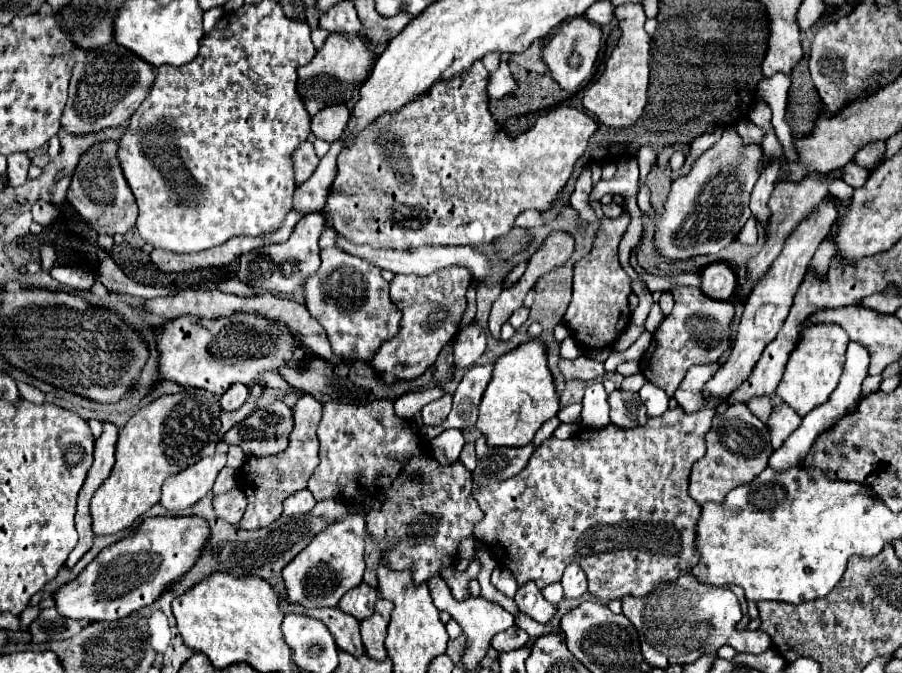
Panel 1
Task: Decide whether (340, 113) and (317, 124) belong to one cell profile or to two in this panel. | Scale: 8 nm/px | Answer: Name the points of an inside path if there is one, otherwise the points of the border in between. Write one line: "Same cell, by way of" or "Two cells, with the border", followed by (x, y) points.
Same cell, by way of (328, 127)

